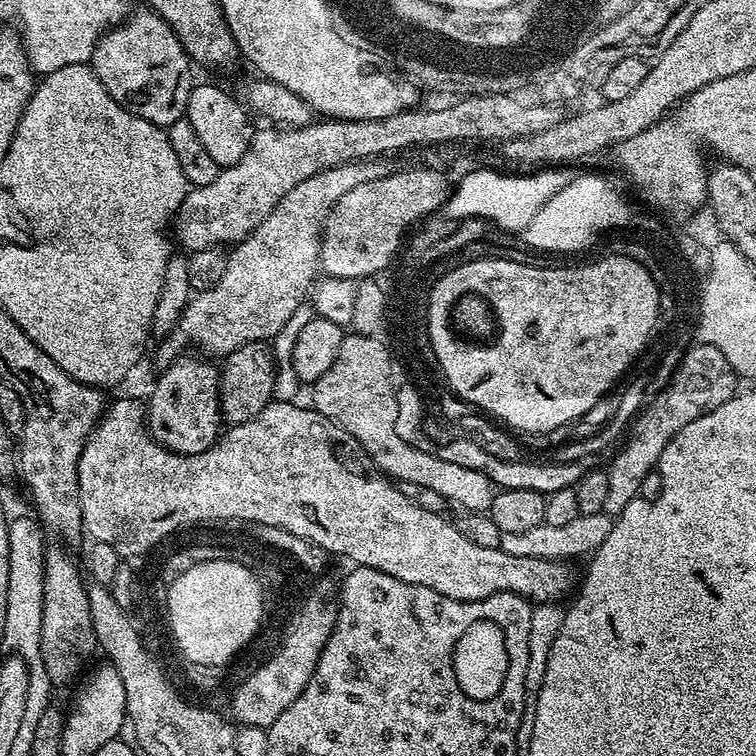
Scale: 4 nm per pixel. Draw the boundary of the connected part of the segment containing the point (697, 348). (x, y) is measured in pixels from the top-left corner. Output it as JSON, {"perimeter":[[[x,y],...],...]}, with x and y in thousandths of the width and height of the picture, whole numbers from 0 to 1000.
{"perimeter":[[[921,452],[906,464],[889,503],[865,525],[860,533],[862,536],[857,541],[853,538],[840,552],[829,573],[831,583],[827,585],[825,594],[811,606],[810,615],[803,615],[807,644],[802,648],[799,677],[807,680],[806,684],[819,683],[820,676],[832,664],[848,655],[847,644],[851,643],[857,623],[861,619],[864,623],[872,615],[876,595],[881,595],[886,579],[892,579],[892,574],[897,574],[902,563],[913,563],[918,553],[955,537],[967,524],[975,522],[974,507],[976,507],[975,495],[968,488],[968,480],[955,468],[955,463]]]}

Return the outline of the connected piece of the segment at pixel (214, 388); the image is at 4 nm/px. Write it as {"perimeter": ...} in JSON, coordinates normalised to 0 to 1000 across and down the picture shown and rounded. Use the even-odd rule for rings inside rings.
{"perimeter":[[[229,475],[222,488],[206,503],[201,513],[201,525],[193,533],[193,566],[208,587],[217,589],[225,598],[241,603],[271,598],[278,589],[286,586],[294,571],[291,549],[291,516],[288,512],[287,488],[280,488],[270,476]]]}

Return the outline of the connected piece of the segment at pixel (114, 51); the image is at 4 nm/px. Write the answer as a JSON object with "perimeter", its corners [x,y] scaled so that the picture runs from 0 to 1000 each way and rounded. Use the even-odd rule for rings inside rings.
{"perimeter":[[[189,15],[134,48],[119,89],[151,135],[183,156],[193,156],[193,161],[221,167],[245,157],[257,115],[255,86],[231,40],[205,16]]]}

